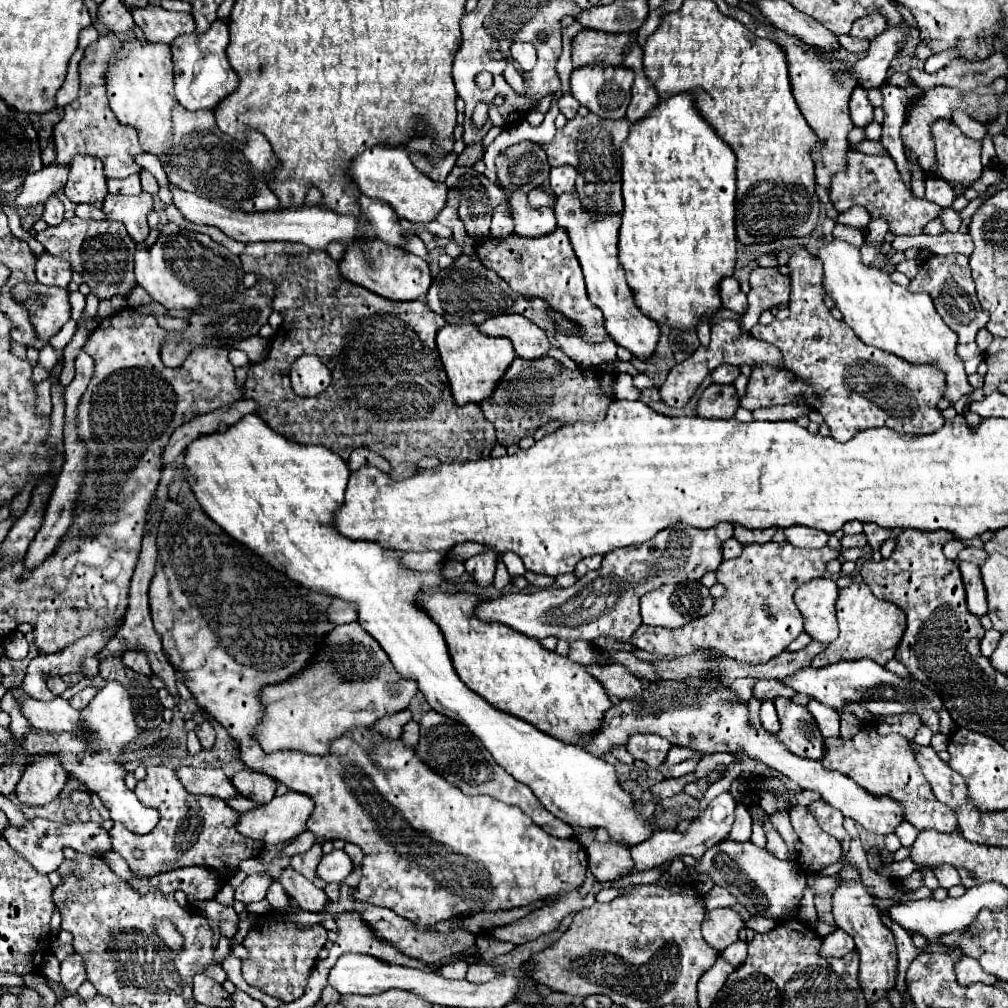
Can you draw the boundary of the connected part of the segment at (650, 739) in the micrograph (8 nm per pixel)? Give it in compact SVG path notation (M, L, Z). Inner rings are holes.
M634 734L634 736L630 736L626 750L634 758L646 762L650 768L658 768L666 760L670 742L666 738L654 736L654 734Z

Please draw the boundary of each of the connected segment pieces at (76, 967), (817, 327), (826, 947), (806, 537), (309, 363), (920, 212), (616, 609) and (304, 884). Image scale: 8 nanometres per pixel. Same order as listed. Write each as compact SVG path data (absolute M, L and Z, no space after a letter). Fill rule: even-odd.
M72 954L72 958L66 958L62 962L62 986L70 992L76 992L78 986L86 980L86 966L82 962L82 956L80 954Z
M788 248L792 250L792 258L788 260L790 266L790 280L792 280L792 294L790 294L790 316L786 320L774 320L768 326L756 324L750 334L758 340L774 344L782 352L782 366L752 366L752 374L748 378L746 394L740 400L740 406L746 410L768 408L774 404L792 402L794 396L804 398L806 404L816 406L816 410L824 416L830 436L838 442L846 442L854 438L856 432L876 426L886 426L890 430L902 434L932 434L944 426L942 412L936 408L942 392L946 390L944 376L934 366L916 366L910 364L890 352L866 346L854 330L836 320L824 304L826 292L822 290L822 262L814 258L806 248Z
M836 930L832 932L830 936L826 936L822 940L822 948L820 948L820 954L826 956L826 958L838 958L838 956L844 956L848 952L854 950L854 942L852 938L844 932L844 930Z
M790 526L784 530L788 542L798 548L812 548L812 530L806 526Z
M301 356L291 366L290 380L294 392L302 397L314 397L330 384L330 370L316 356Z
M850 150L846 160L846 170L834 174L830 180L830 202L838 212L846 212L852 206L864 206L870 212L870 218L886 218L890 222L892 234L916 236L922 234L924 226L938 216L942 209L925 198L916 198L904 184L894 160L890 154L880 156L858 156Z
M722 522L710 529L700 530L688 524L668 526L644 544L608 552L602 560L600 572L588 572L570 588L548 588L532 594L504 594L500 598L480 602L474 614L484 622L506 624L534 640L556 636L574 642L578 638L596 640L604 636L626 642L642 624L638 600L646 592L652 592L662 584L698 580L706 572L714 572L720 566L722 544L733 537L734 525Z
M286 868L284 874L282 874L282 878L278 882L284 886L286 894L292 896L298 902L298 906L302 910L322 912L326 908L326 904L328 904L326 892L320 890L320 888L316 888L310 880L306 880L302 874L294 872L292 868Z

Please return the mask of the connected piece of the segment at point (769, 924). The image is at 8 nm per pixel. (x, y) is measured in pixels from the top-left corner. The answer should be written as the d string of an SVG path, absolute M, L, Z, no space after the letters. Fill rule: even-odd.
M750 916L744 924L746 924L746 928L750 928L754 932L766 932L766 930L772 930L778 922L772 920L772 918L754 918L754 916Z

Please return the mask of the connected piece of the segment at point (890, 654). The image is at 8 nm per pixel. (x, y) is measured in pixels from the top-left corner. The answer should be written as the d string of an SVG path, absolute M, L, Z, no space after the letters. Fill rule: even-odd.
M852 582L848 588L840 590L836 600L836 618L840 622L840 636L812 660L814 668L824 668L836 664L838 660L860 660L860 658L870 658L878 664L886 664L890 658L894 658L896 648L906 630L904 612L892 602L878 600L864 582Z

